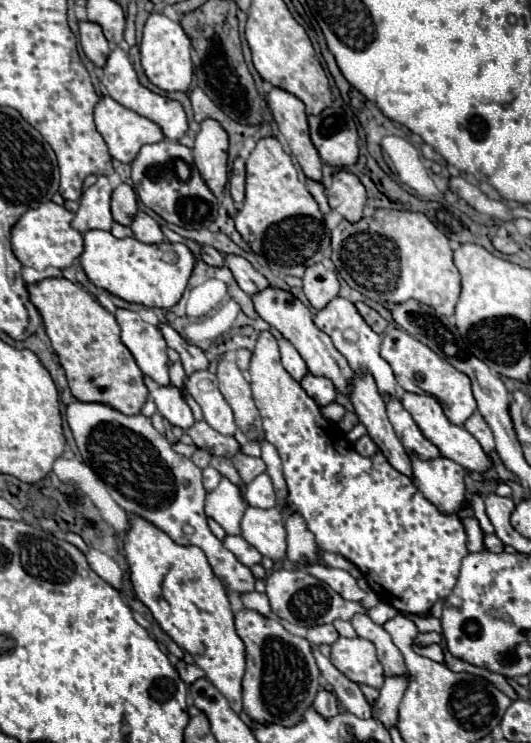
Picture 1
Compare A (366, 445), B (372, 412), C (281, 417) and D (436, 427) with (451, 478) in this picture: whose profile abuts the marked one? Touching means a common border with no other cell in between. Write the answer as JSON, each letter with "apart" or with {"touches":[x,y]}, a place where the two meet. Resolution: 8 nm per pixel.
{"A":"apart","B":{"touches":[411,467]},"C":{"touches":[444,513]},"D":{"touches":[454,461]}}

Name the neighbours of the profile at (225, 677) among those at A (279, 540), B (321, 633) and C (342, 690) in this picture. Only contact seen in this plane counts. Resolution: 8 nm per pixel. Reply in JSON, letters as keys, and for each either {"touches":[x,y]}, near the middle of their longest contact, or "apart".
{"A":"apart","B":"apart","C":"apart"}

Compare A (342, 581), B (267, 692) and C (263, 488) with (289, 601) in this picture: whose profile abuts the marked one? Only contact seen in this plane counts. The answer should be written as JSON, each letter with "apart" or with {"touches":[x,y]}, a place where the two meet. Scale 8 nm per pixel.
{"A":{"touches":[335,591]},"B":{"touches":[277,617]},"C":"apart"}

